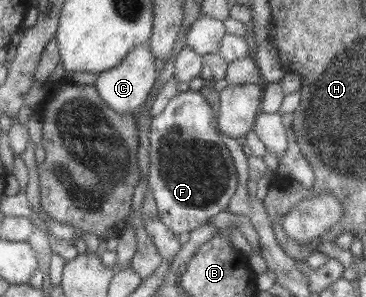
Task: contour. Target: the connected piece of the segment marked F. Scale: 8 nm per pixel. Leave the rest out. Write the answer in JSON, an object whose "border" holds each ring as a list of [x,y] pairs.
{"border":[[[187,90],[175,95],[166,107],[151,118],[149,189],[156,201],[157,216],[174,235],[190,233],[227,209],[237,188],[237,171],[228,147],[215,130],[216,117],[206,98],[198,91]]]}

